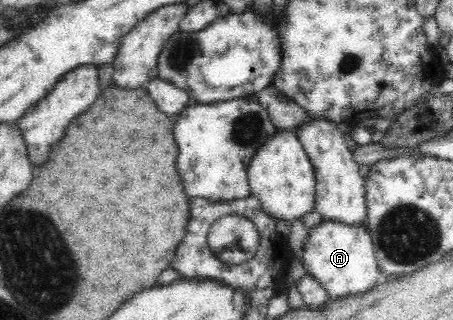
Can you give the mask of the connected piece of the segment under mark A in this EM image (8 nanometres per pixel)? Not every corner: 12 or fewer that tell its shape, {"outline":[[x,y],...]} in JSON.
{"outline":[[365,224],[308,229],[305,270],[331,299],[382,279]]}

